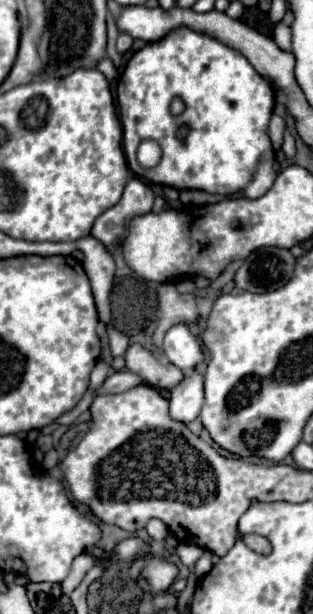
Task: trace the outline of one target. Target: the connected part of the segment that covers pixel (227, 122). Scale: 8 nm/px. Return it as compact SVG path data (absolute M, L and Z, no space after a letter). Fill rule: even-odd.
M188 26L174 28L162 40L146 44L128 60L126 78L122 72L116 86L116 96L122 122L122 146L128 166L136 176L146 178L154 184L168 184L176 190L196 188L222 196L244 190L246 198L260 198L272 188L276 172L274 148L268 136L268 122L276 104L274 90L252 68L252 64L244 60L244 56L238 50L228 48L212 36L196 32ZM174 98L182 98L182 102L186 104L184 112L178 116L170 112L170 102ZM146 138L156 140L160 144L166 164L160 162L156 168L144 170L136 162L136 148Z

